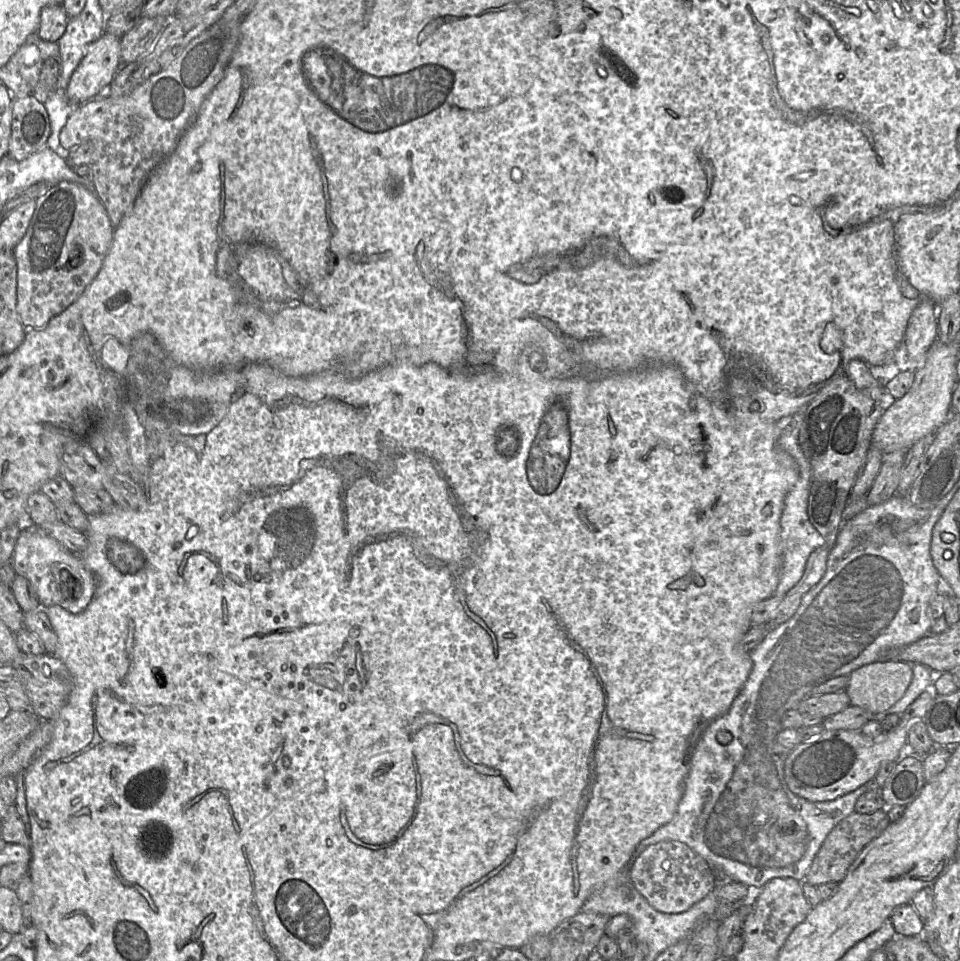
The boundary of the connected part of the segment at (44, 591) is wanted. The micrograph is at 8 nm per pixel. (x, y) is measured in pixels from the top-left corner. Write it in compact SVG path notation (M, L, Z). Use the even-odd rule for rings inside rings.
M30 525L30 527L22 529L11 563L16 574L25 577L32 584L42 608L59 605L73 614L78 614L88 606L94 596L97 580L94 574L85 566L80 555L63 547L38 525ZM63 568L65 569L61 570ZM67 573L78 582L81 590L80 594L74 598L67 598L64 595L64 590L71 587L68 579L62 582L62 574L66 576Z

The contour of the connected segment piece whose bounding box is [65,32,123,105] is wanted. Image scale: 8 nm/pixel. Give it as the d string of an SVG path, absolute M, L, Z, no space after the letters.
M104 32L98 40L87 47L84 57L73 72L65 89L68 100L76 105L81 105L100 96L110 86L122 64L120 58L120 38Z

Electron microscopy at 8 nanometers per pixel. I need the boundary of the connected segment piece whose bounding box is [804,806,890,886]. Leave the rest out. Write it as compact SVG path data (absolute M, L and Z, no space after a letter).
M886 806L871 814L853 812L840 821L827 835L805 876L804 882L813 886L826 883L840 883L846 876L848 868L862 849L876 838L890 824Z

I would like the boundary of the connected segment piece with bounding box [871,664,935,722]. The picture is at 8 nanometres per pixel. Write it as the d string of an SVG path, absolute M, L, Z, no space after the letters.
M911 664L913 677L905 694L895 704L888 709L875 713L873 719L875 721L882 721L887 715L899 714L901 715L907 707L925 690L931 690L935 673L929 668L921 664Z

